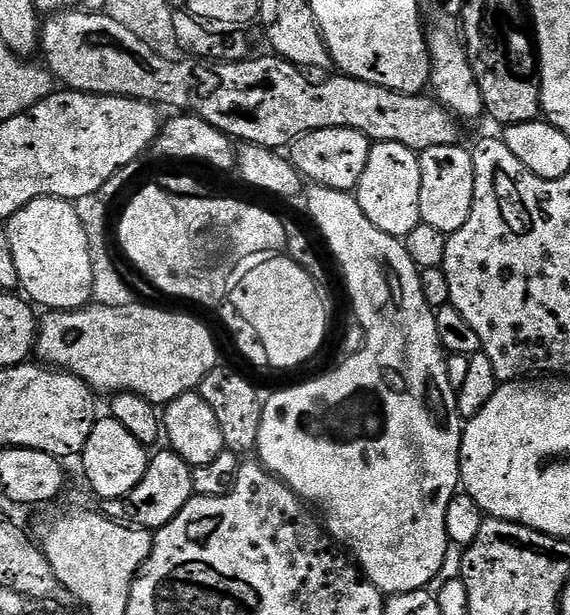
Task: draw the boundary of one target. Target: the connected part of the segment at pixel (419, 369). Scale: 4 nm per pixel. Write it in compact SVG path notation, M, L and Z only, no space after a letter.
M313 185L311 189L308 194L308 214L312 217L313 224L320 229L329 252L336 257L336 262L344 273L344 282L348 285L348 298L352 301L353 312L356 313L353 314L355 321L360 322L364 329L364 347L354 356L344 358L337 370L332 370L321 378L312 378L301 386L280 390L269 398L267 395L263 399L262 428L258 428L258 444L254 454L261 466L265 466L275 478L283 480L299 498L319 511L331 541L333 538L349 550L347 553L354 559L355 565L360 567L368 581L379 588L381 594L391 596L423 590L431 587L431 582L435 583L440 577L440 569L446 560L446 552L450 545L446 532L446 507L450 505L450 500L458 493L460 486L462 419L456 407L457 390L450 384L450 376L446 376L448 359L438 340L438 324L434 324L436 312L433 306L426 304L426 296L422 296L420 271L417 270L414 260L410 260L401 239L392 238L386 232L374 228L374 224L366 220L366 212L362 212L362 208L349 191L331 190L317 185Z

